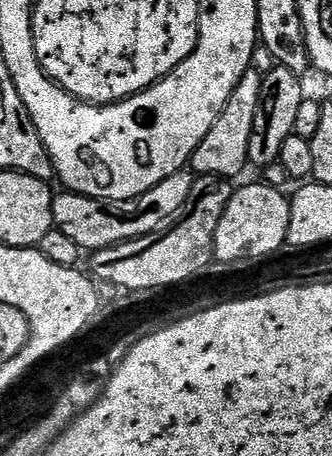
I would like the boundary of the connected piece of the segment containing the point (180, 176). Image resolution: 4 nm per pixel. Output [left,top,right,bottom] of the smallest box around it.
[53,169,194,252]

